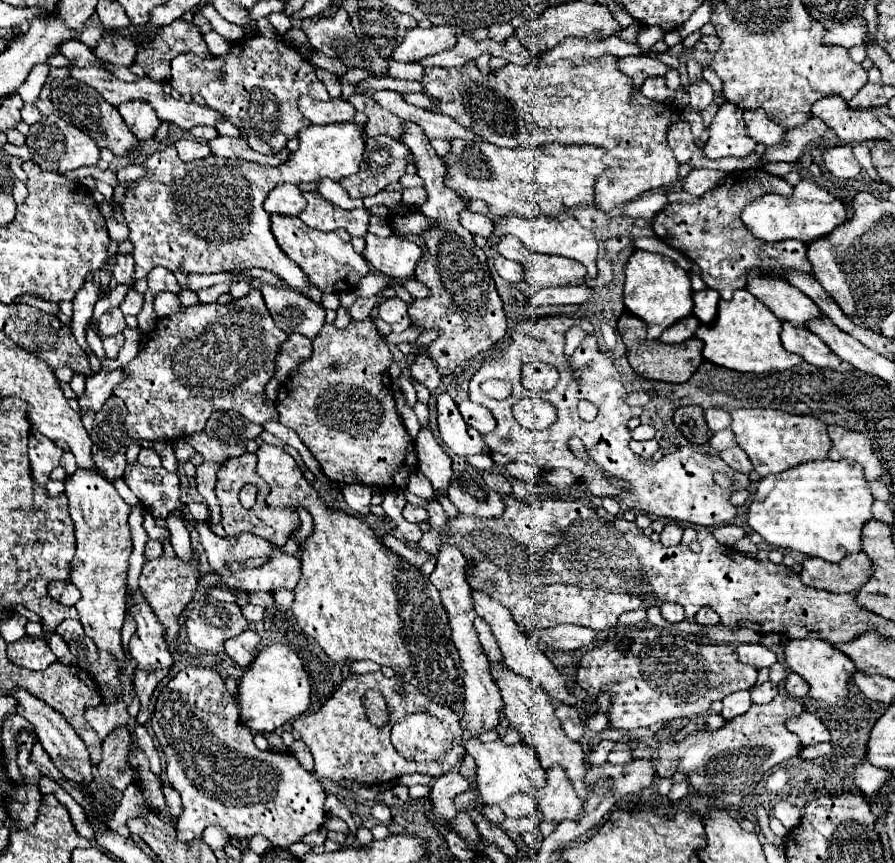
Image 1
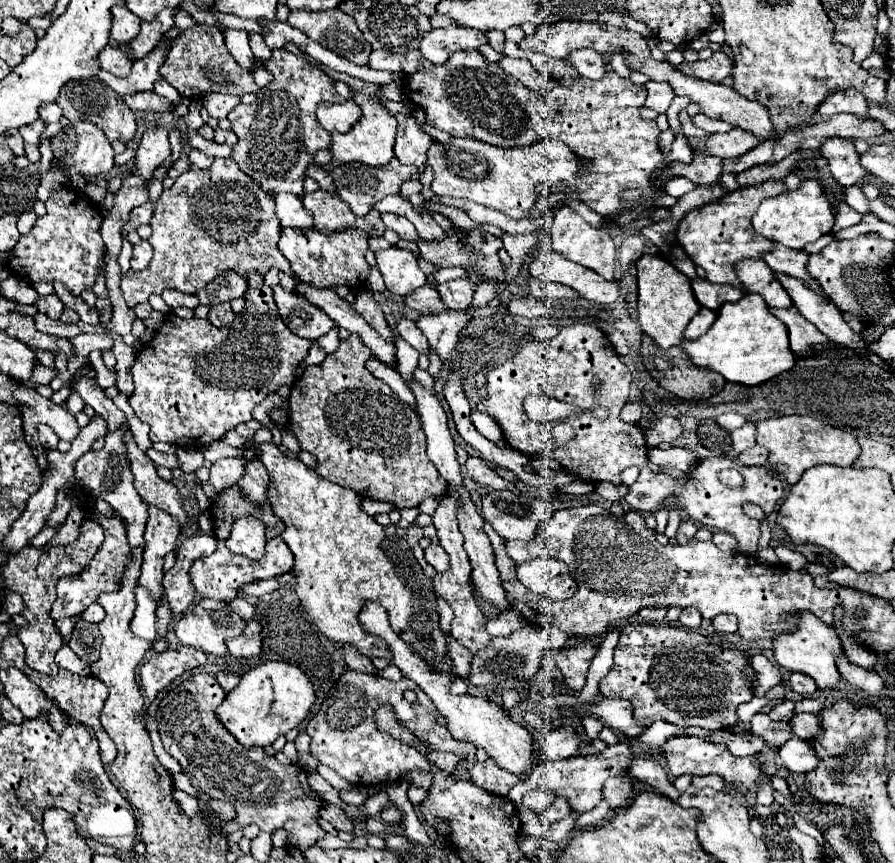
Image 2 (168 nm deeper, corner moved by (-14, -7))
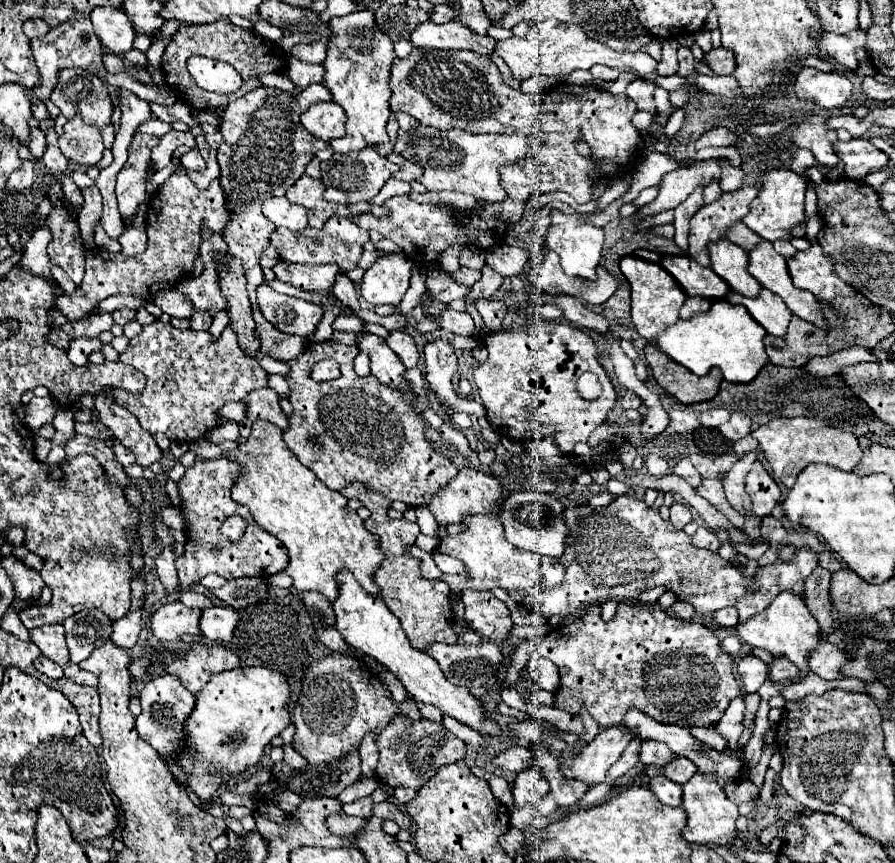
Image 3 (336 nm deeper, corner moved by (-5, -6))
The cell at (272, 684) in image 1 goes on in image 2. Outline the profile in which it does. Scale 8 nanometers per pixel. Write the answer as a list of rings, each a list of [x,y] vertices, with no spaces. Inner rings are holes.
[[[264,662],[240,678],[238,688],[228,692],[222,706],[218,706],[218,720],[232,732],[232,736],[248,746],[268,746],[278,736],[302,724],[316,702],[314,686],[308,676],[288,662]]]

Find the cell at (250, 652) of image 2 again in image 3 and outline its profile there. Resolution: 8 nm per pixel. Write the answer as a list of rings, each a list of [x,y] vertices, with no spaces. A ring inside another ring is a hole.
[[[213,605],[205,607],[201,611],[201,633],[211,639],[213,643],[227,643],[233,637],[233,629],[239,621],[239,613],[225,605]]]

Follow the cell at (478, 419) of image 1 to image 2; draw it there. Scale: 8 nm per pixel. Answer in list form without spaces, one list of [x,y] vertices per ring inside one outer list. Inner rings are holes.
[[[474,410],[472,412],[472,422],[478,428],[478,432],[482,436],[486,436],[488,440],[492,440],[492,442],[502,440],[502,428],[500,428],[500,424],[492,416],[488,416],[488,414],[480,412],[480,410]]]

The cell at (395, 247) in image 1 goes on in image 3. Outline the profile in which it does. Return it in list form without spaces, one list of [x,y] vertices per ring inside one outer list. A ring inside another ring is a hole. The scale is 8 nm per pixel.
[[[385,255],[367,269],[361,283],[361,297],[369,305],[399,305],[409,289],[413,261],[405,255]]]

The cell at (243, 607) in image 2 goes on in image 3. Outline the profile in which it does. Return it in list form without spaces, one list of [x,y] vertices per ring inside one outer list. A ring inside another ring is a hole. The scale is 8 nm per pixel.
[[[181,591],[179,593],[179,601],[183,605],[187,605],[187,607],[193,607],[193,609],[205,609],[205,607],[213,605],[209,597],[205,597],[205,595],[197,593],[197,591]]]

